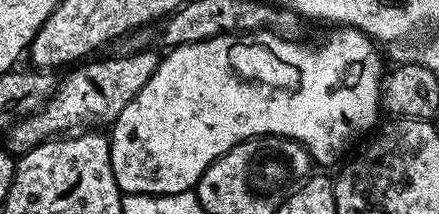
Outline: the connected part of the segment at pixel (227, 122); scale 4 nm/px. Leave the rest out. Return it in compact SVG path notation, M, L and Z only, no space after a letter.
M343 25L332 29L332 32L325 37L324 44L317 51L308 51L306 44L295 43L296 41L292 37L277 35L274 31L254 31L219 35L218 37L210 37L206 41L171 48L161 58L154 77L150 77L150 81L146 81L146 85L142 85L138 97L134 97L134 101L130 101L130 105L126 105L126 109L122 109L122 113L116 118L115 123L111 124L112 168L121 192L129 195L173 195L193 190L211 163L221 159L227 151L234 149L240 143L244 143L248 139L255 139L258 135L281 135L287 139L298 141L302 146L308 148L317 164L334 162L355 141L356 135L365 134L364 136L367 136L377 126L376 118L382 115L380 85L386 74L386 66L384 67L379 53L376 52L378 50L377 44L364 32L356 30L355 27Z

